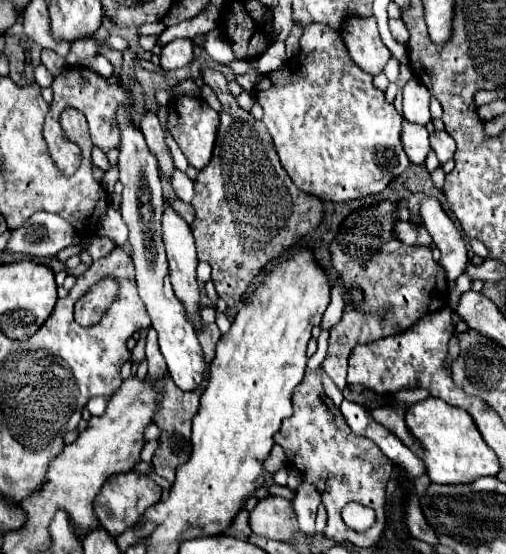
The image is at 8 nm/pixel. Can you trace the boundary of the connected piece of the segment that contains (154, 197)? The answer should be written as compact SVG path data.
M120 106L116 112L118 130L120 130L120 156L118 156L118 168L120 168L120 182L124 184L122 192L122 216L124 222L130 228L130 244L132 244L132 260L136 266L136 284L140 298L144 300L148 314L154 314L154 330L158 332L158 344L160 352L168 364L168 374L174 380L174 384L180 390L194 390L202 382L204 356L202 346L198 344L196 330L184 310L184 304L174 296L170 278L168 278L168 262L164 254L164 244L160 238L160 218L162 218L162 204L164 204L164 192L162 192L162 180L158 174L156 158L148 150L146 140L138 126L132 122L126 106Z

